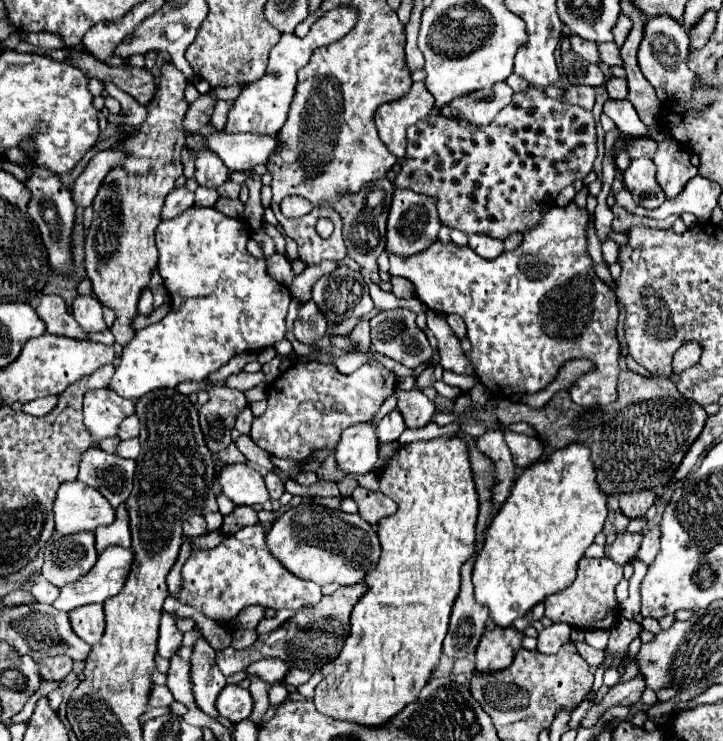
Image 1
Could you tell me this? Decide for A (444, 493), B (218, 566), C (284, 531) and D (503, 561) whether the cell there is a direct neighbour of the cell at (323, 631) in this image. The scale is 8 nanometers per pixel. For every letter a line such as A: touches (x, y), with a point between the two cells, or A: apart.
A: touches (350, 623)
B: touches (310, 604)
C: touches (352, 584)
D: apart

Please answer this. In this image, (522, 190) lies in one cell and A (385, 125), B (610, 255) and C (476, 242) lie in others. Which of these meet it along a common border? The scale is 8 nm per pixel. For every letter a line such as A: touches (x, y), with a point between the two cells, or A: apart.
A: touches (409, 126)
B: apart
C: touches (487, 235)

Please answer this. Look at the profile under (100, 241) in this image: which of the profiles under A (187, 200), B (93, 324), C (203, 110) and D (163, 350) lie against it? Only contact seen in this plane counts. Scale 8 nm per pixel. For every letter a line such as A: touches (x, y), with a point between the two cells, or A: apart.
A: touches (164, 202)
B: touches (97, 299)
C: touches (182, 119)
D: touches (157, 244)

